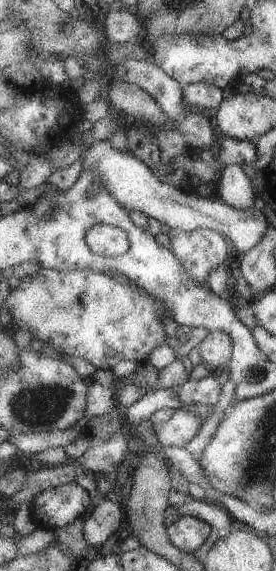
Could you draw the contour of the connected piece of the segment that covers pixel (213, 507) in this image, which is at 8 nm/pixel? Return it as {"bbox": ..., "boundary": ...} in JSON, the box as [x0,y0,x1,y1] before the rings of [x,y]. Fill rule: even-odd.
{"bbox":[173,497,234,529],"boundary":[[[184,497],[181,499],[177,498],[173,505],[178,510],[180,516],[192,515],[193,517],[201,518],[215,529],[230,528],[234,521],[227,508],[219,503],[207,500],[201,502],[201,500]]]}

